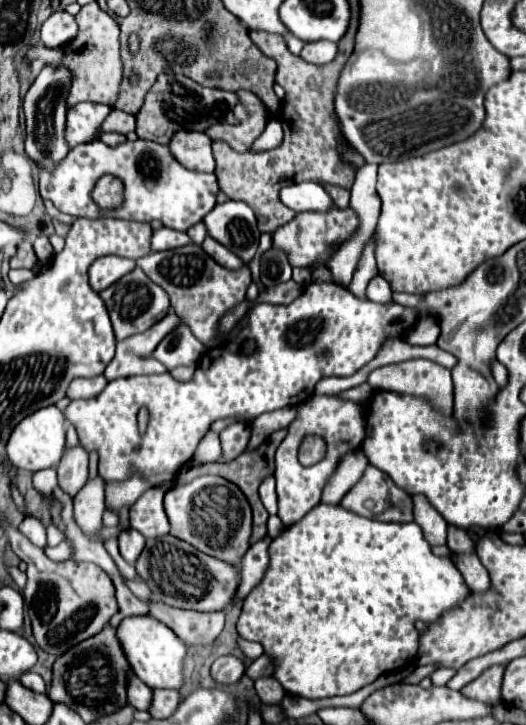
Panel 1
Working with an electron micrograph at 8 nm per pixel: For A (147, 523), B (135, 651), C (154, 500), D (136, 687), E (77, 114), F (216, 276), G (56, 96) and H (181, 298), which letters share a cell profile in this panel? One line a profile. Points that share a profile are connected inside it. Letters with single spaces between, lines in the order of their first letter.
A C
B
D
E
F H
G

